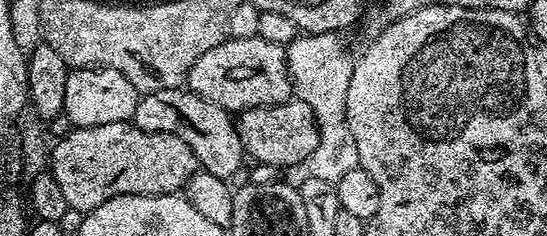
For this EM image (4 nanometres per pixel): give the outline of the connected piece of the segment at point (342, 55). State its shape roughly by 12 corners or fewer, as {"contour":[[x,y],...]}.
{"contour":[[338,32],[285,49],[293,93],[319,124],[311,178],[359,167],[346,120],[355,59]]}

